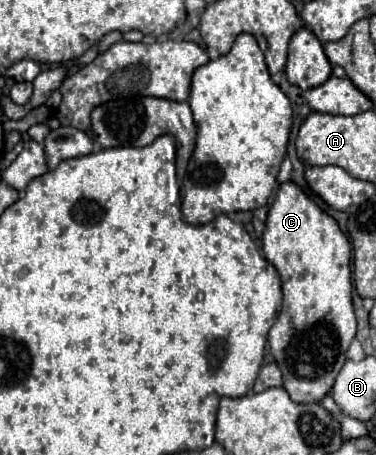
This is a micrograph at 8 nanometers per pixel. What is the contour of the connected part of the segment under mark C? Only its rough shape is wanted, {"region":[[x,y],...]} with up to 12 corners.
{"region":[[299,186],[263,232],[283,282],[269,348],[321,402],[355,338],[351,246]]}

